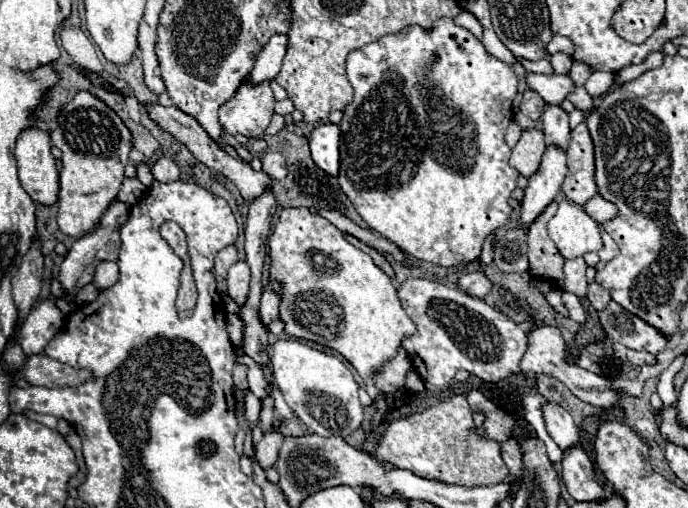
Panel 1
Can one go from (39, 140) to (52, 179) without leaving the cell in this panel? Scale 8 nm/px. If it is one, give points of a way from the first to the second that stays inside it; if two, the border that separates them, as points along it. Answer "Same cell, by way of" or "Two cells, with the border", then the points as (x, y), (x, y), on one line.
Same cell, by way of (46, 153)

